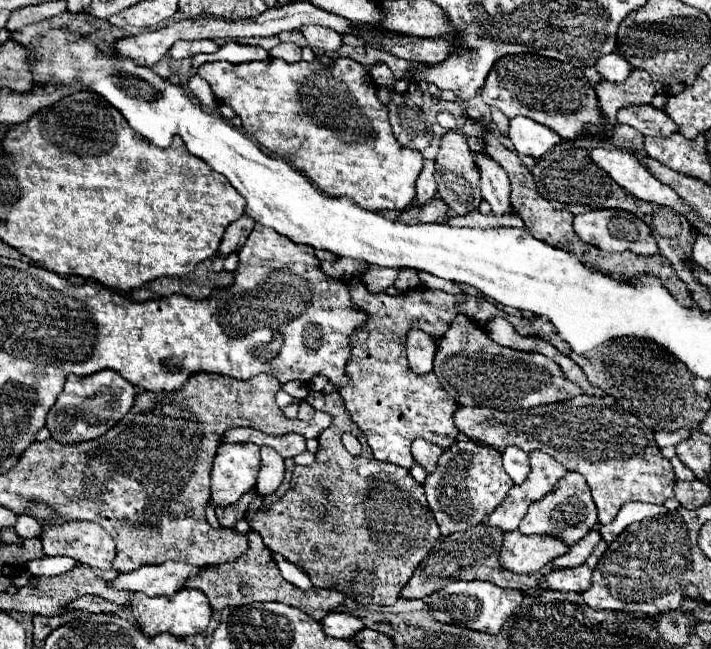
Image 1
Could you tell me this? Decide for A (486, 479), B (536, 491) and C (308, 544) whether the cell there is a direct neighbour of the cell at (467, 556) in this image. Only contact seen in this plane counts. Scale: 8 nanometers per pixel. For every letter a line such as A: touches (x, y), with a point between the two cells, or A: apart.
A: touches (463, 530)
B: touches (495, 526)
C: touches (419, 564)

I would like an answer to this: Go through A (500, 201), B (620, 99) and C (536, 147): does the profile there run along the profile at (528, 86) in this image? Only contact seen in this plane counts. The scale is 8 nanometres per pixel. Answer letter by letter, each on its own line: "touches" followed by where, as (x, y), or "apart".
A: apart
B: touches (601, 110)
C: touches (539, 124)

